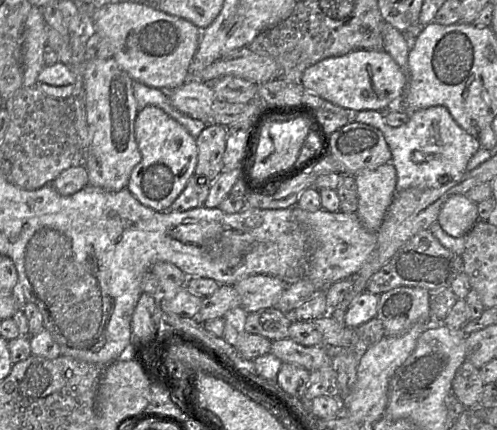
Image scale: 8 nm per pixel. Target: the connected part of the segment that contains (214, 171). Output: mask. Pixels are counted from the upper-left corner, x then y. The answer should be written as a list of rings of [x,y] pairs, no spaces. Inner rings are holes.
[[[209,123],[196,138],[198,158],[195,173],[214,182],[224,171],[223,155],[226,147],[227,128]]]

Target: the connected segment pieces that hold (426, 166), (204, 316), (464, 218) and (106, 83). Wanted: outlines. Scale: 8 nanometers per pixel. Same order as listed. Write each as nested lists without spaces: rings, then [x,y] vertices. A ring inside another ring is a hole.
[[[432,106],[412,111],[409,113],[408,121],[399,127],[389,126],[385,122],[384,112],[376,110],[358,111],[353,116],[353,120],[371,125],[383,133],[392,155],[391,163],[396,169],[396,192],[408,188],[437,188],[458,180],[466,172],[468,161],[481,148],[479,141],[462,129],[444,106]]]
[[[220,285],[210,296],[203,297],[202,307],[193,317],[196,321],[204,323],[223,316],[231,309],[240,306],[240,297],[233,285]]]
[[[466,194],[450,196],[442,205],[436,220],[452,237],[465,236],[478,221],[477,203]]]
[[[109,58],[89,59],[83,83],[90,134],[90,146],[85,159],[88,184],[117,192],[127,187],[132,170],[141,160],[135,137],[139,109],[133,92],[134,81],[114,58]]]

